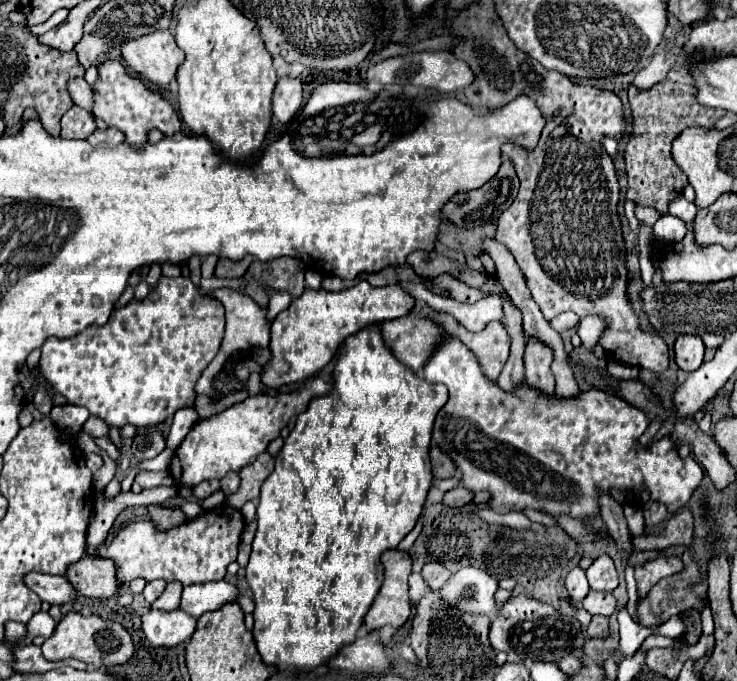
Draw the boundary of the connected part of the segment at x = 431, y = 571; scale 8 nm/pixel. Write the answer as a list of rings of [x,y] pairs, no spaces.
[[[430,562],[430,564],[424,566],[422,576],[424,576],[426,584],[430,586],[430,590],[440,590],[440,588],[444,586],[444,582],[446,582],[452,574],[450,574],[442,564],[438,564],[438,562]]]

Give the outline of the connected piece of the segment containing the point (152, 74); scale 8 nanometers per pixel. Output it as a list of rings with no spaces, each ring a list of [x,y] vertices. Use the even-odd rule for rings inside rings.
[[[168,30],[130,40],[122,46],[122,56],[134,72],[142,74],[148,82],[162,90],[166,90],[176,78],[178,66],[184,60],[184,52],[178,48]]]

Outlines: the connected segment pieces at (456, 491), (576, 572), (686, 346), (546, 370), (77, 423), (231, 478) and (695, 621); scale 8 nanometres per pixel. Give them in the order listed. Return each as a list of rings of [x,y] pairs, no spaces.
[[[458,485],[444,495],[443,502],[449,507],[461,507],[469,504],[473,497],[473,492],[466,490],[462,485]]]
[[[578,566],[568,572],[568,576],[564,578],[564,586],[566,586],[566,590],[568,590],[568,594],[574,602],[582,602],[584,596],[588,594],[588,590],[590,590],[584,570],[578,568]]]
[[[678,336],[674,352],[676,352],[676,364],[684,372],[692,372],[700,368],[700,364],[704,362],[704,342],[700,336]]]
[[[528,336],[524,352],[526,384],[546,394],[554,394],[554,376],[550,370],[552,360],[554,360],[552,348],[548,348],[548,344],[544,344],[542,340],[534,340],[534,336]]]
[[[70,404],[54,406],[50,412],[50,418],[58,428],[82,428],[82,424],[86,422],[88,416],[90,416],[90,412],[86,408],[70,406]]]
[[[228,472],[224,478],[222,478],[222,492],[224,492],[224,496],[228,498],[230,494],[234,494],[236,490],[238,490],[238,486],[240,486],[240,476],[236,474],[236,472]]]
[[[686,610],[678,614],[682,624],[686,626],[686,632],[694,632],[696,636],[702,636],[702,626],[700,626],[700,612],[698,610]]]

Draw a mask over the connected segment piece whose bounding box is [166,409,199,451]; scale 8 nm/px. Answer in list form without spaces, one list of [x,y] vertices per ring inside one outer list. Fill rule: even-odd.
[[[183,409],[182,415],[184,417],[178,417],[178,413],[179,410],[173,416],[170,432],[166,438],[166,448],[171,448],[170,450],[174,451],[192,429],[192,426],[199,420],[196,411],[193,411],[193,409]]]

